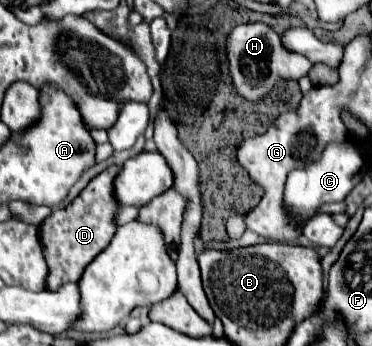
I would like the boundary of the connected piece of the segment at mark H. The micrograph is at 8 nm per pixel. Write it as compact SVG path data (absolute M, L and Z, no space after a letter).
M265 22L235 26L227 36L225 44L227 44L227 62L233 78L233 88L247 102L261 102L265 96L269 96L275 90L279 82L287 82L289 76L305 76L313 66L309 60L305 60L305 56L287 52L279 42L277 32Z

